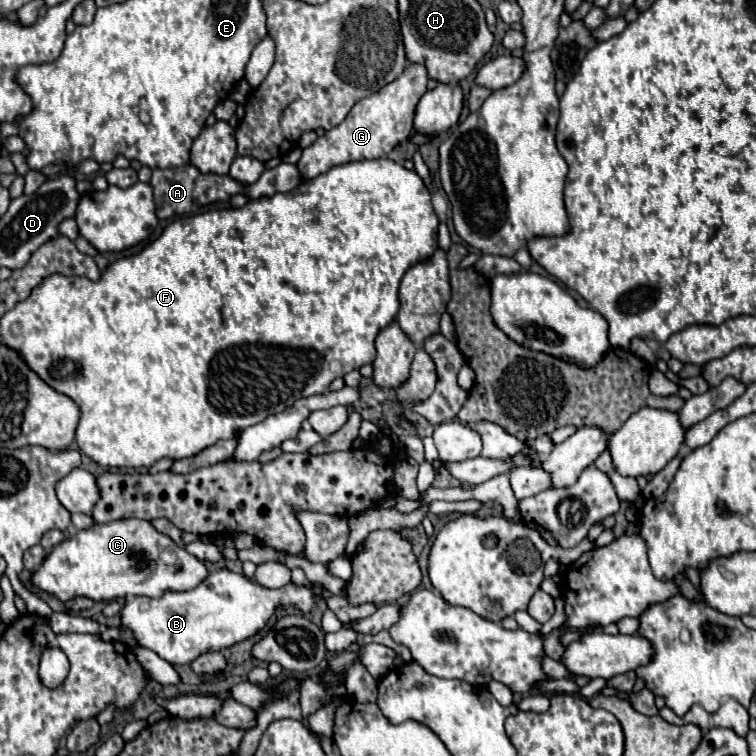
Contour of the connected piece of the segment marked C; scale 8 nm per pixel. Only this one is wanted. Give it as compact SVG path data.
M120 519L106 525L96 523L56 545L42 567L32 573L32 583L42 591L54 593L60 601L78 595L92 601L112 601L126 595L160 597L164 591L190 591L206 577L204 561L158 533L150 521Z

